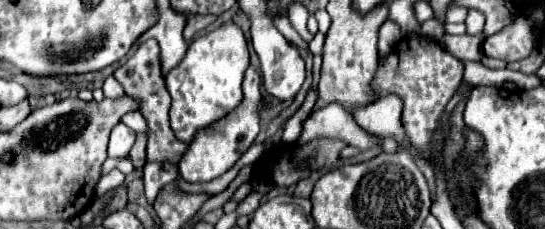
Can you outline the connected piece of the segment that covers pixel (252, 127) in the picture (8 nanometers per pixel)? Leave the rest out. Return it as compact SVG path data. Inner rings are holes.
M252 64L248 66L248 74L244 78L244 88L242 90L244 90L242 104L234 112L230 112L228 116L220 118L214 126L208 126L206 130L198 132L196 138L190 142L188 152L184 154L184 158L178 164L180 176L186 182L210 182L210 180L222 176L252 146L254 138L260 132L260 126L258 126L258 106L260 106L260 98L262 98L260 96L260 74L258 74L258 70Z

